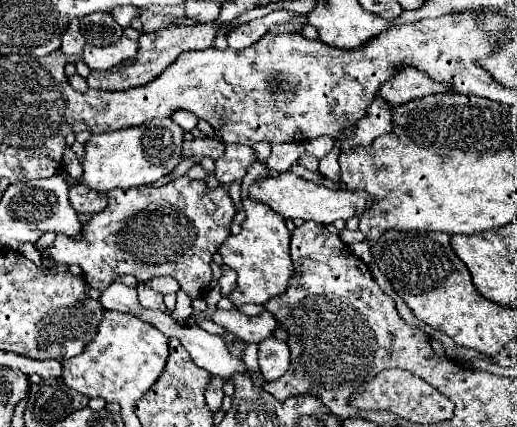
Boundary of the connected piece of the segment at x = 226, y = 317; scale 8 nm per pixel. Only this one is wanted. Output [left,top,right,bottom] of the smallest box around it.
[212,309,278,343]

